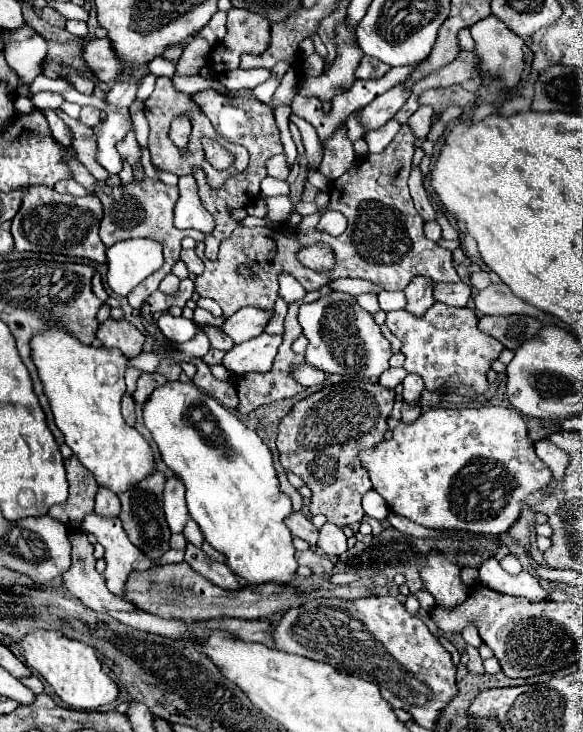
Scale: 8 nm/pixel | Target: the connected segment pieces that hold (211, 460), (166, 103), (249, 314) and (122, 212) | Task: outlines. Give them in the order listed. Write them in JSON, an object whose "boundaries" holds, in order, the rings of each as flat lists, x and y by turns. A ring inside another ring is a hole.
{"boundaries":[[[167,381,157,391,149,395,143,405,145,427,151,431,165,465,173,471,177,479,187,487,187,507,191,519,201,527,205,541,217,551,227,555,227,565,233,573,247,579,251,585,259,583,283,583,289,585,297,571,297,561,293,557,295,547,291,543,291,531,283,523,293,511,287,495,279,491,277,473,273,467,273,457,269,447,259,439,259,435,247,429,233,411,225,409,219,401,205,395,193,383]],[[159,77,157,83,155,83,155,91,151,93,151,97,145,101,145,117,149,121,149,151,152,164,160,170,168,171,177,176,183,176,191,174,194,167,200,167,209,175,208,181,215,179,215,187,219,189,222,187,227,179,221,175,221,171,217,171,215,167,212,167,205,157,203,157,203,151,189,151,187,157,181,157,177,147,171,143,169,139,169,125,173,119,177,119,181,113,189,113,189,119,191,119,191,125,193,125,193,133,197,135,197,139,201,137,209,137,209,139,217,139,219,135,215,133,211,121,207,119,207,115,197,107,197,103,193,101,193,95,189,93,183,93,183,91,177,91,171,77]],[[243,307,235,315,225,319,225,323,219,329,221,329,221,333,229,335,235,343,243,343,247,339,253,339,253,337,261,335,267,321,271,319,271,315,273,315,273,311]],[[145,179,143,183,131,183,131,185,119,185,115,189,107,187,101,191,101,193,95,193,101,203,103,203,103,221,101,221,101,229,99,229,99,235,101,235,101,241,105,243,105,247,111,247,119,241,125,241,125,239,135,239,135,237,149,237,153,241,159,241,161,247,163,247,163,253,165,253,165,263,163,267,153,273,151,277,147,277,145,281,141,281,141,285,137,285,129,295,129,305,133,309,141,309,143,303,149,299,149,295,153,291,157,291,157,285,159,281,171,273,171,267,179,261,179,253,181,253,181,239,183,237,193,237,197,241,203,239,203,233,201,231,195,231,195,229,177,229,173,225,173,207,175,207,175,201,179,197,179,189,177,187,169,187,165,183,153,183,151,179]]]}

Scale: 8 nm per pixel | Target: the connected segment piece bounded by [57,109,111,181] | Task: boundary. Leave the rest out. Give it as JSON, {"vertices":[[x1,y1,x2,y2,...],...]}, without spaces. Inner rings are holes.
{"vertices":[[61,109,57,111,57,115,63,119,63,123,73,131,73,149,77,151,77,159,89,169,89,173,97,179,97,181,107,181,109,179,109,171,105,171,105,167,101,167,95,159,97,155,97,139,93,139,95,131,91,127,85,127,79,119,71,119,69,115,65,115]]}

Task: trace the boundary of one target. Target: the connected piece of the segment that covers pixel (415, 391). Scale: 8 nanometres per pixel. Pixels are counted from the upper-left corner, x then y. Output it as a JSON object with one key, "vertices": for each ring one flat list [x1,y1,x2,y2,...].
{"vertices":[[407,375,403,381,403,401,417,403,423,389,423,379,419,375]]}

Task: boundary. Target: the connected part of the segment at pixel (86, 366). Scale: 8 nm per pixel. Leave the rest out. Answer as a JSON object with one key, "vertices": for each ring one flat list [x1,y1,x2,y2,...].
{"vertices":[[57,327,39,331,31,339,31,359,37,367,39,379,43,383,43,393,49,399,55,423,65,435,65,443,79,457,79,461,93,473,99,485,109,487,113,493,127,491,131,485,139,483,153,469,153,453,149,443,137,429,129,427,121,415,121,397,125,393,125,369,135,367,145,373,157,371,159,363,169,357,177,365,193,359,201,359,211,347,209,337,199,331,187,343,173,343,165,353,139,353,133,359,121,355,117,349,83,345,67,331]]}

